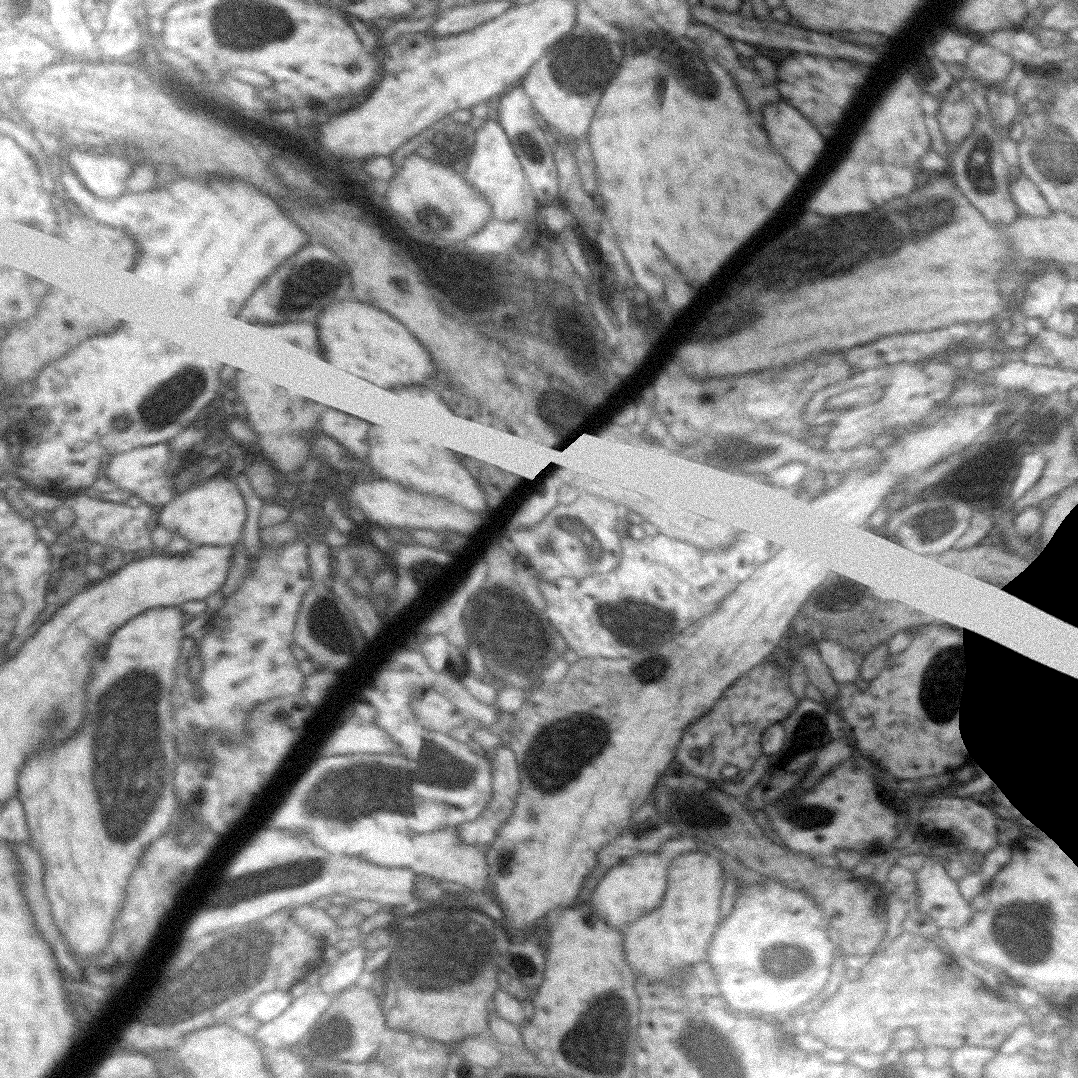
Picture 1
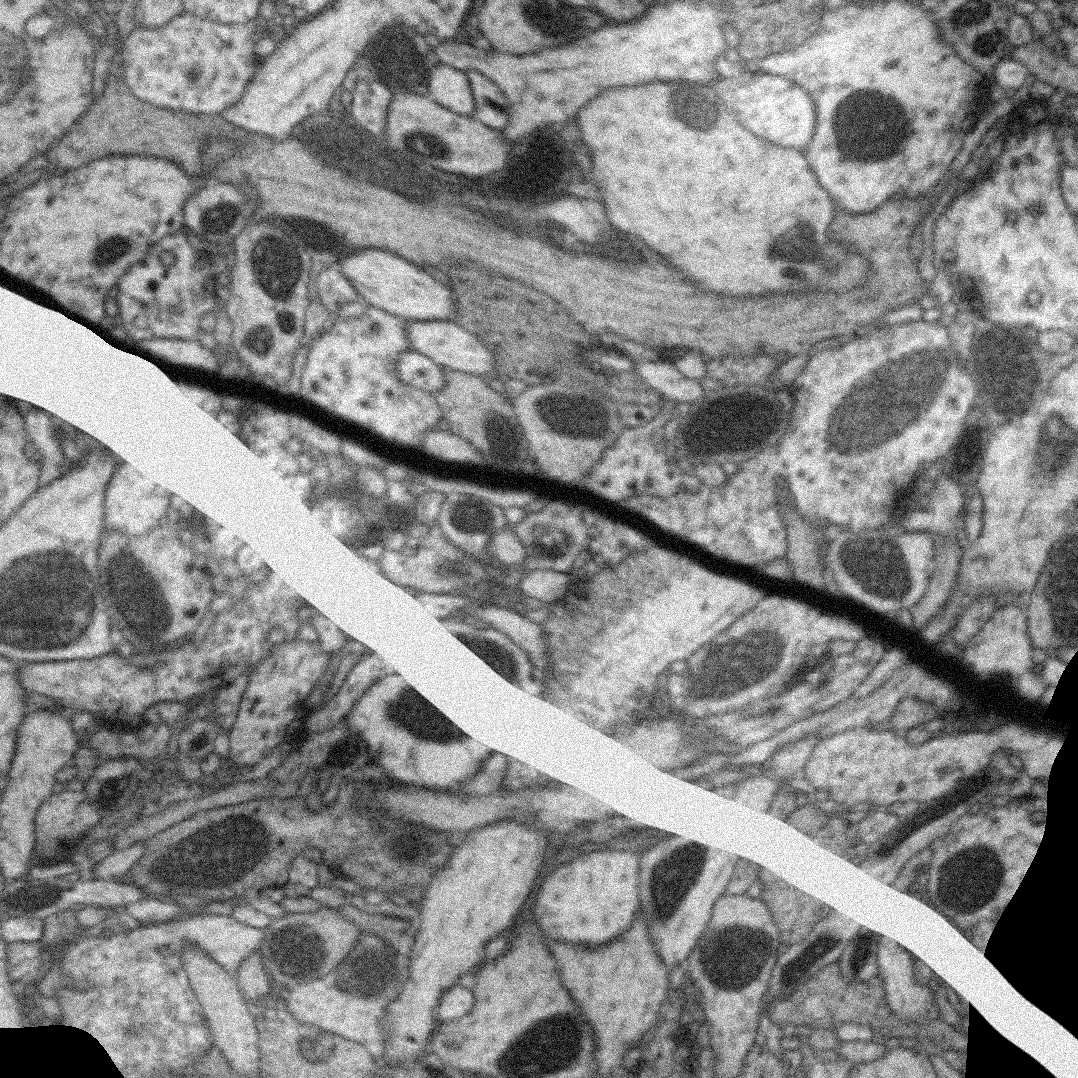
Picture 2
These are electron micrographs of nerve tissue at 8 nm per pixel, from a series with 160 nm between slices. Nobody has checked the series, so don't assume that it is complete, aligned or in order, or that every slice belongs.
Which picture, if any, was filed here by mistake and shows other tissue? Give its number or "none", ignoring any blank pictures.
none

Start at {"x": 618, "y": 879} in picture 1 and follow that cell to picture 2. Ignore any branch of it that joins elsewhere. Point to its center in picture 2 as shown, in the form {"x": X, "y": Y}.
{"x": 591, "y": 901}

